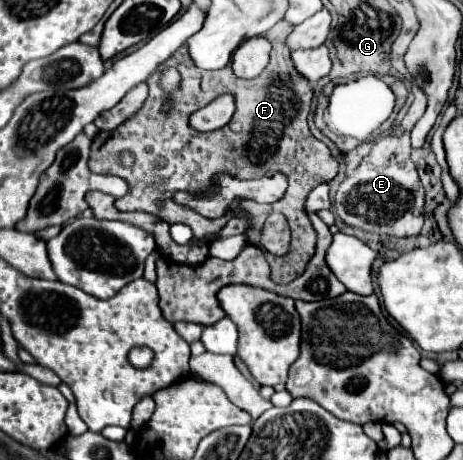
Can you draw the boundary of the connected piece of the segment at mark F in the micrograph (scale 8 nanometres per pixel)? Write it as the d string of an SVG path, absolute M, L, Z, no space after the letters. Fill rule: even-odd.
M280 20L274 28L264 32L264 38L270 40L272 52L270 52L270 62L266 70L254 78L254 80L238 80L234 76L232 68L226 66L222 70L202 70L196 68L188 48L182 46L166 64L164 68L176 68L180 70L180 88L174 92L164 92L160 88L160 76L154 74L152 80L148 82L150 86L150 96L142 110L132 118L126 120L120 128L114 132L100 132L94 142L92 142L92 154L90 154L90 170L96 174L112 174L120 176L128 182L130 190L128 196L116 200L118 210L142 210L160 216L162 220L176 220L182 224L188 224L194 230L194 236L206 238L218 234L226 222L230 220L232 210L228 210L224 216L210 220L186 206L178 206L172 202L172 194L178 190L188 192L192 195L216 195L216 186L212 178L218 172L230 172L232 176L240 179L260 178L260 176L270 176L276 172L284 172L288 176L288 192L282 200L274 204L258 204L258 202L244 202L244 208L250 212L256 212L254 218L254 228L248 230L250 242L258 248L260 244L260 234L264 220L276 210L282 212L288 218L288 224L292 228L292 250L290 254L278 258L272 254L266 254L266 260L270 262L272 268L272 280L278 284L292 282L298 278L304 270L306 264L310 262L310 256L314 256L316 250L316 232L312 228L312 222L306 214L304 202L310 194L312 188L318 184L330 182L338 174L338 160L332 156L330 148L314 138L308 130L308 112L310 112L310 102L314 96L314 90L310 82L296 72L292 58L290 58L290 48L286 46L286 38L292 32L292 24L286 20ZM220 94L232 94L236 98L236 112L234 120L242 124L242 130L234 134L228 126L214 130L214 132L196 132L190 128L190 114L204 108L210 104L216 96ZM172 98L174 108L168 114L162 114L162 102ZM124 151L129 151L134 155L134 164L126 168L120 162L120 156Z

